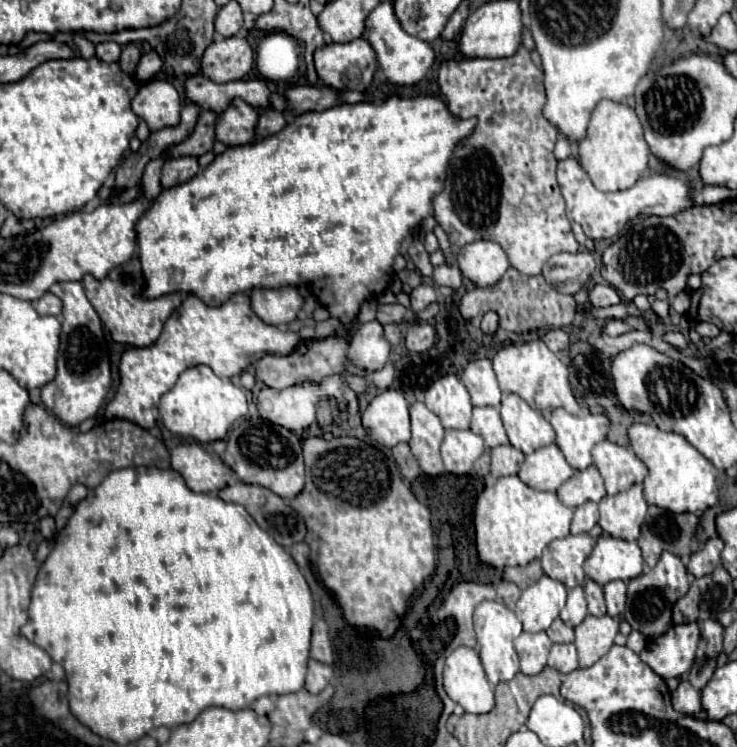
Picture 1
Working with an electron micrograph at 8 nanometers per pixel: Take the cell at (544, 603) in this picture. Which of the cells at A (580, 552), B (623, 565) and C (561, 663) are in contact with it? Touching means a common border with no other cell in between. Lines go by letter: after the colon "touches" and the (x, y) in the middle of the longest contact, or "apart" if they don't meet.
A: touches (555, 579)
B: apart
C: apart

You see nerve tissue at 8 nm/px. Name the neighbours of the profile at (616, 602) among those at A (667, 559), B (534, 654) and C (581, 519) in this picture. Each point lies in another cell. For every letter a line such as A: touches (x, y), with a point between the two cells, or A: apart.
A: touches (626, 599)
B: apart
C: apart

